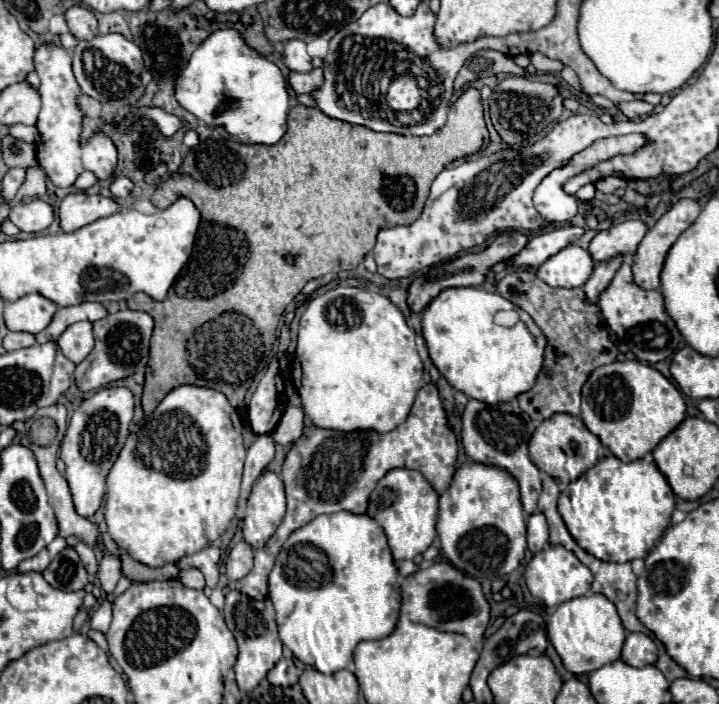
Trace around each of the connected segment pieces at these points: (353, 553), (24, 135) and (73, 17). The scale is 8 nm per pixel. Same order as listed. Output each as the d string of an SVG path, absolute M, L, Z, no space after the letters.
M346 510L336 514L320 514L290 534L280 548L276 564L268 576L268 590L268 598L276 610L276 624L282 644L288 646L300 662L316 668L322 674L334 674L342 668L348 668L358 642L382 640L392 634L402 602L398 568L384 530L374 518Z
M14 124L12 128L10 128L10 134L14 134L14 130L18 130L20 134L20 138L22 140L26 140L26 142L32 142L32 144L36 144L38 142L38 138L40 138L40 132L38 132L38 126L36 124L32 124L32 126L24 126L24 124Z
M72 6L66 10L66 22L70 32L78 38L78 40L88 40L96 36L96 16L92 10L82 8L82 6Z

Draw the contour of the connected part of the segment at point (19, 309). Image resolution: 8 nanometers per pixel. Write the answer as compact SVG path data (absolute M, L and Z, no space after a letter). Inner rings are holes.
M28 294L16 302L6 302L4 322L8 330L38 334L48 326L56 312L56 304L40 294Z

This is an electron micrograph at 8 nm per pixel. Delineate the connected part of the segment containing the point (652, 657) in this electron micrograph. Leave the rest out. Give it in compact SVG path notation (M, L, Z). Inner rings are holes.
M632 632L632 634L626 636L624 648L622 648L622 660L628 666L642 668L642 666L654 664L656 662L656 656L658 656L658 648L652 642L652 638L648 638L646 634Z

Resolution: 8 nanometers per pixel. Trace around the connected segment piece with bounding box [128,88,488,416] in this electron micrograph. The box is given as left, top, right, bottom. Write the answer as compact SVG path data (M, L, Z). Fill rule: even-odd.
M468 88L450 106L446 126L432 136L382 134L328 118L318 108L298 104L288 114L288 130L274 146L242 144L238 138L208 138L200 142L184 158L176 180L164 180L152 198L154 206L158 206L158 192L162 198L186 196L200 210L202 226L192 256L164 302L154 302L142 292L128 300L130 310L144 310L154 318L142 396L144 414L150 416L170 390L184 384L214 388L228 398L238 414L244 414L244 396L254 380L254 372L264 362L268 348L274 348L280 318L306 282L322 274L336 274L340 268L356 268L374 248L376 234L384 226L410 226L416 222L428 200L432 180L446 164L480 152L486 134L480 92ZM196 292L220 294L202 296Z

